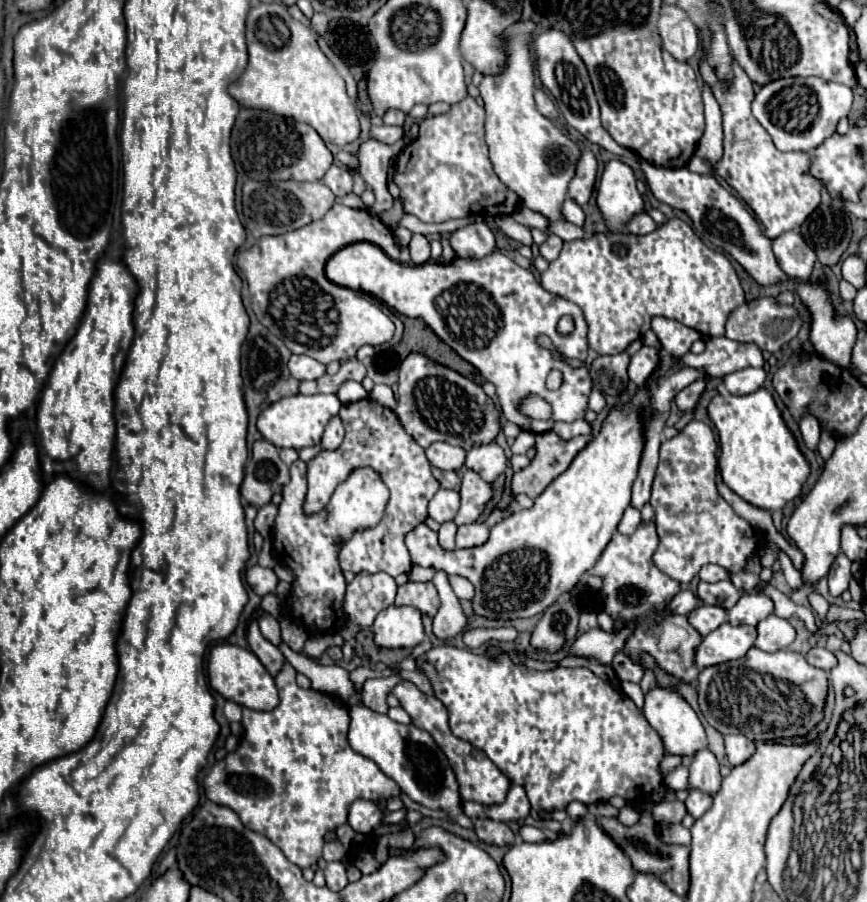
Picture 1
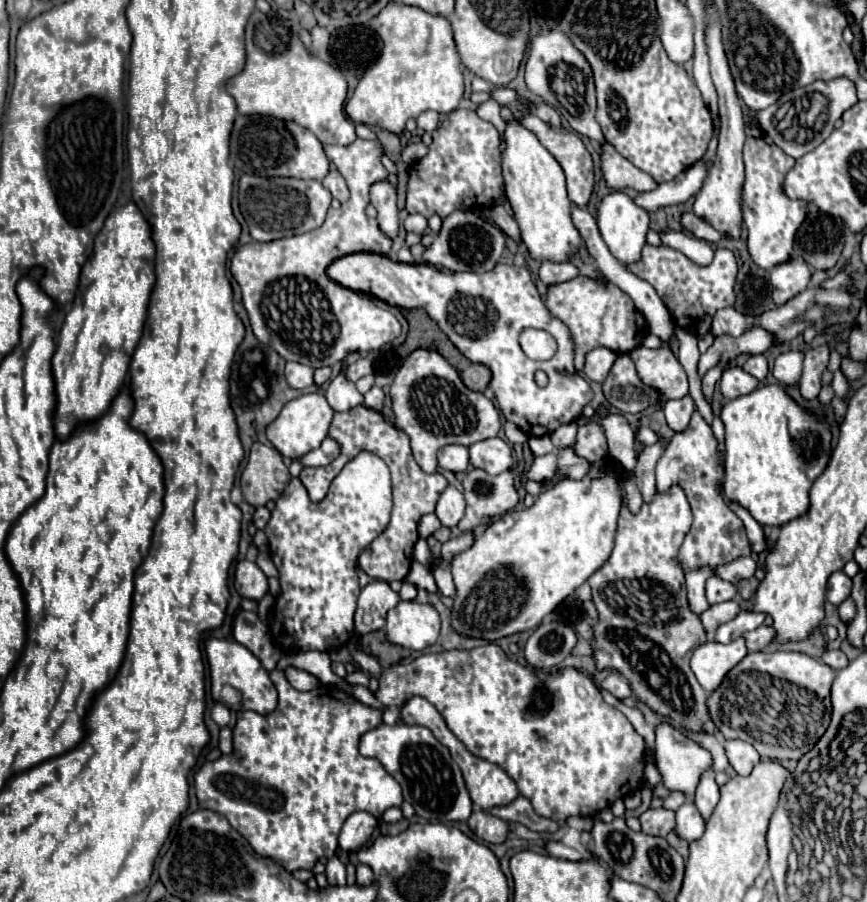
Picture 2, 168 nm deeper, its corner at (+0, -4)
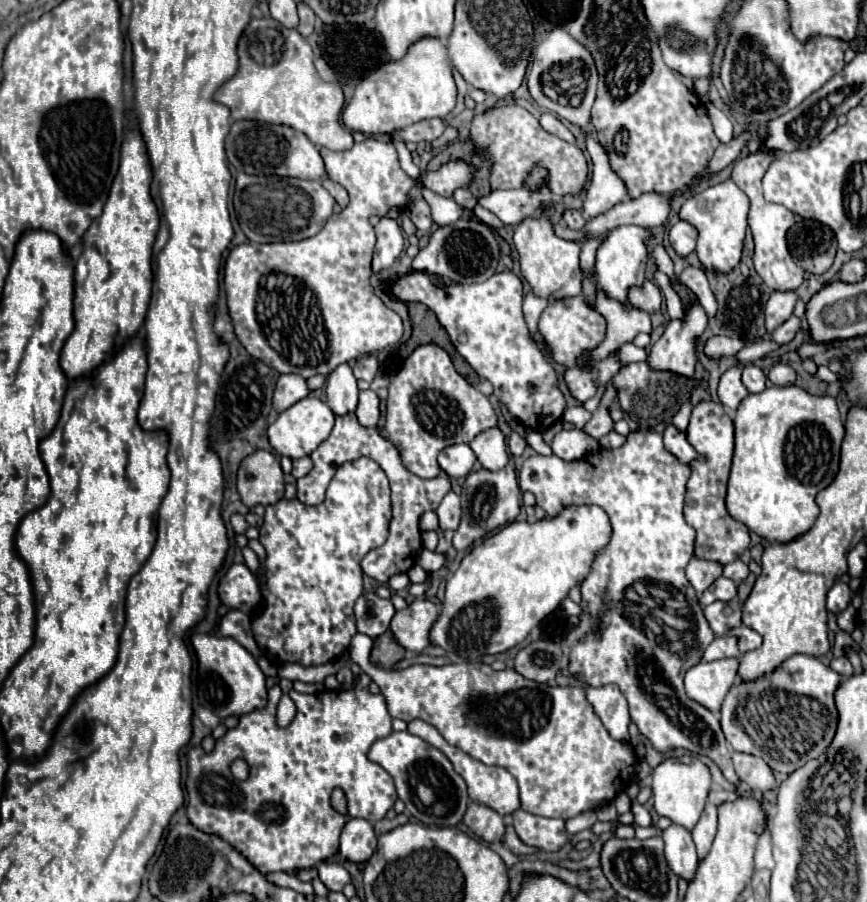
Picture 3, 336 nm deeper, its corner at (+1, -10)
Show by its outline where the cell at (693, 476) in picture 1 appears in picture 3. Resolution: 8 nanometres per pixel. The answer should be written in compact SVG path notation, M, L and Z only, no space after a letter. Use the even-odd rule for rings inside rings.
M712 400L698 402L692 408L692 418L686 428L686 438L698 452L698 460L694 464L694 472L690 474L690 488L686 490L684 500L684 518L696 530L696 556L704 560L716 560L720 564L728 564L748 548L750 536L748 528L734 520L726 512L726 484L730 476L732 450L734 450L734 424L732 418L724 412L724 406Z

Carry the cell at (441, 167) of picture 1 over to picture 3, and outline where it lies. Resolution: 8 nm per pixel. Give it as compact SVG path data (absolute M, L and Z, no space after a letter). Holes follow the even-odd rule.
M448 162L438 172L428 172L424 186L440 196L450 198L456 188L468 188L472 180L472 168L466 162Z

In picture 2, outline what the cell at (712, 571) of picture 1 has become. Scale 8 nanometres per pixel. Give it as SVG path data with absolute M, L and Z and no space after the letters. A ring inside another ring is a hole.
M741 558L741 560L735 560L731 564L717 566L715 568L715 576L737 584L743 578L751 578L755 574L755 570L757 570L757 564L755 564L753 558Z

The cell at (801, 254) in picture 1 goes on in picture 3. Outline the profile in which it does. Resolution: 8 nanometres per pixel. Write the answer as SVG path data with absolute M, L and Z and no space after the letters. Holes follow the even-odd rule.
M772 292L768 304L766 304L766 330L768 336L780 326L784 324L784 320L788 320L792 316L796 304L796 292Z

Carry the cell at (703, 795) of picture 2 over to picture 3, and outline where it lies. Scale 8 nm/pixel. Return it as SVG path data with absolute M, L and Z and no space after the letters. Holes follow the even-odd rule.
M706 804L698 824L694 826L692 830L692 840L696 844L696 854L698 854L698 860L702 860L710 846L712 846L712 840L716 836L716 822L718 822L718 812L716 812L716 806L714 804Z

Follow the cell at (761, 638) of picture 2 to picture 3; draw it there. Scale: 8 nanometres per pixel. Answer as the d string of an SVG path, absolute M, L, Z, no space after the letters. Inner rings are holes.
M748 626L732 628L732 632L728 632L728 636L736 636L738 648L740 648L742 654L748 652L748 650L754 650L754 648L758 648L758 646L762 644L762 636L760 636L756 630L748 628Z

